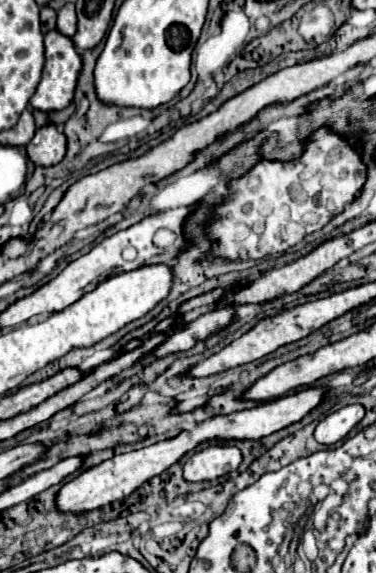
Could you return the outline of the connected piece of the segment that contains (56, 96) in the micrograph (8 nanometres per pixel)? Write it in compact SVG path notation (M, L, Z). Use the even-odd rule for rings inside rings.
M51 30L45 34L45 68L43 68L43 78L37 86L37 92L29 100L29 104L41 112L53 112L53 110L63 110L69 106L73 100L73 90L75 82L81 72L81 56L75 52L75 46L67 36L59 36L59 32Z

